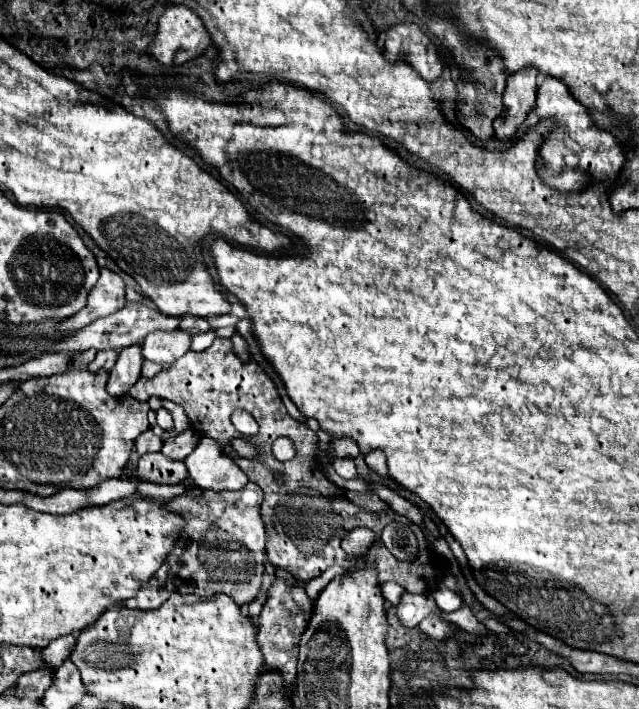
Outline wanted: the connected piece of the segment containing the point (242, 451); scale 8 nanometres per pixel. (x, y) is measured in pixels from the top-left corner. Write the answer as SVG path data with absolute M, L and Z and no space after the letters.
M236 438L233 441L233 447L238 452L238 455L243 455L243 457L257 457L257 449L251 443L247 443L244 438Z

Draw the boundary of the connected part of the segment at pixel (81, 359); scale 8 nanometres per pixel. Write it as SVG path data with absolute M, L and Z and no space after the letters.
M89 349L89 351L83 351L83 353L75 353L73 355L73 367L79 367L79 369L85 369L89 365L89 361L95 359L95 349Z

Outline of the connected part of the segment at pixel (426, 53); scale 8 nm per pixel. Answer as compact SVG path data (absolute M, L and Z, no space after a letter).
M403 23L389 29L385 33L383 51L389 62L402 59L415 67L427 83L433 83L443 71L439 47L417 25Z

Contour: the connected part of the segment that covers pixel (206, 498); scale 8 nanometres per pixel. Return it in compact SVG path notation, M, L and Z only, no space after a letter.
M247 483L239 491L207 491L199 487L187 489L183 495L165 503L167 511L183 517L185 527L177 537L173 551L167 555L159 571L145 583L133 599L123 601L129 609L157 609L171 593L195 593L211 597L217 593L229 595L239 607L251 603L261 589L263 559L265 559L265 529L259 515L263 491L255 483Z

